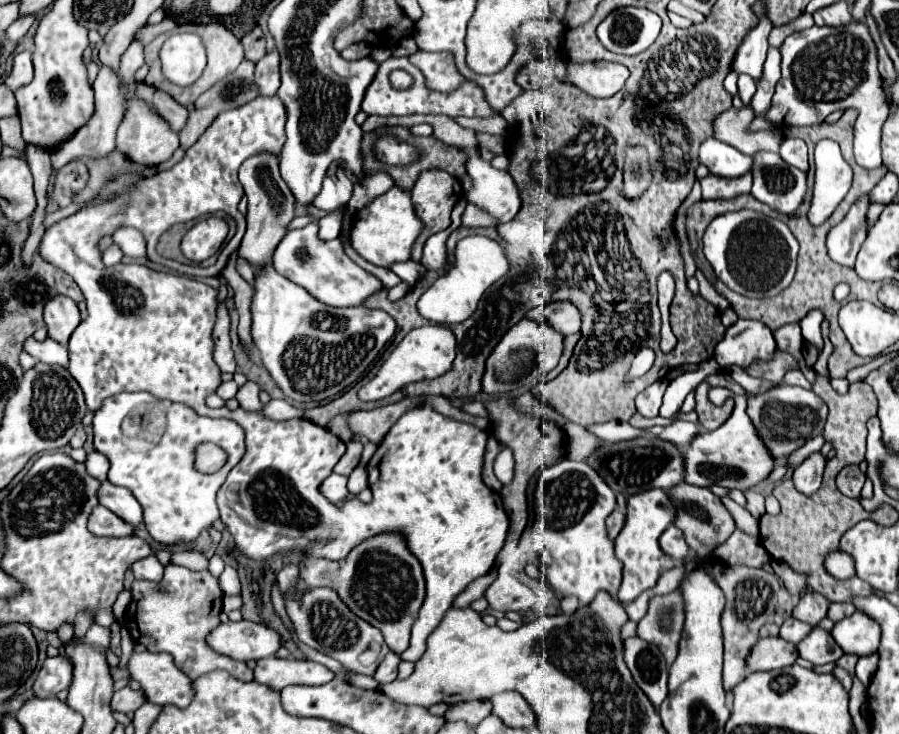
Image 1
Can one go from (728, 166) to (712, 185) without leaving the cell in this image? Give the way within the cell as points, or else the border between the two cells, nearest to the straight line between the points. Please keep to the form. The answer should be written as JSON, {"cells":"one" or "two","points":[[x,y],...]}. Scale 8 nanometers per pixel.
{"cells":"two","points":[[710,173],[714,174],[715,176],[722,176],[723,178],[738,178],[739,176],[743,176],[743,174],[746,174],[747,172],[751,171]]}

